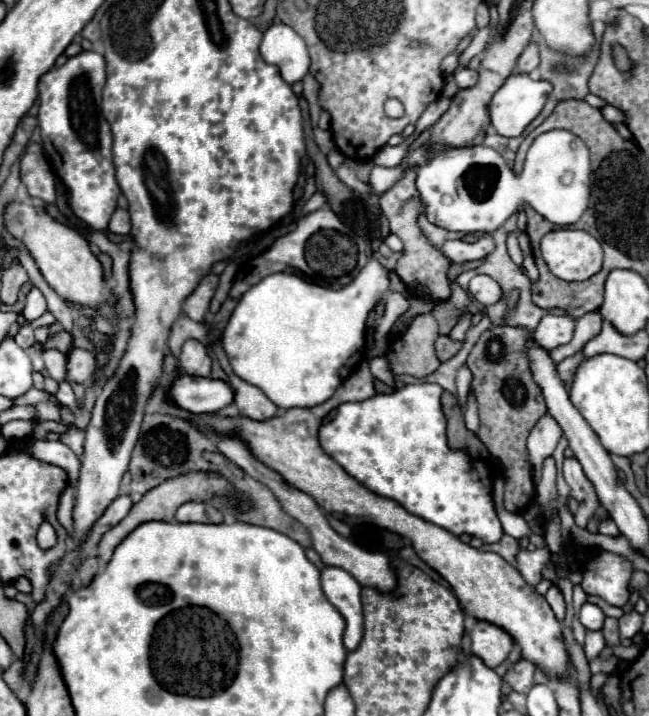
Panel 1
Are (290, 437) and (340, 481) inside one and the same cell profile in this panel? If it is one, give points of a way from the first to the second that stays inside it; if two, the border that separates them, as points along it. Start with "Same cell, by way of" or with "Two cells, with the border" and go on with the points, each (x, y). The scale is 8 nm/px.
Same cell, by way of (293, 441), (299, 459)

